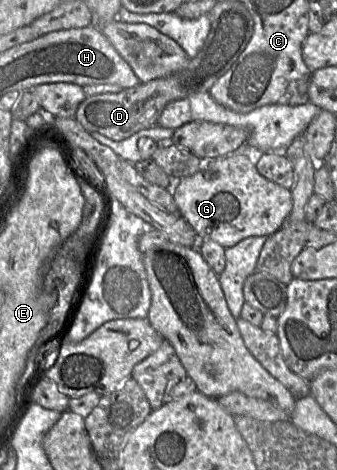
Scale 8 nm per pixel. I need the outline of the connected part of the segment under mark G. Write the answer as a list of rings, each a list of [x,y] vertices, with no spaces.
[[[246,145],[231,154],[204,160],[200,170],[173,181],[171,191],[179,215],[190,224],[200,238],[210,238],[224,248],[235,246],[250,236],[272,235],[283,226],[293,207],[291,190],[262,176],[255,166],[254,156]]]

